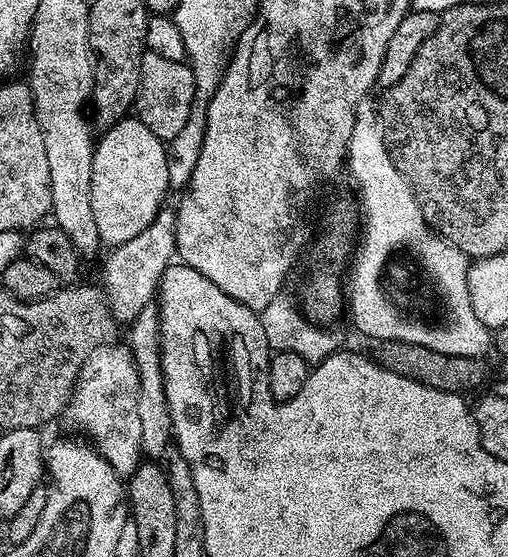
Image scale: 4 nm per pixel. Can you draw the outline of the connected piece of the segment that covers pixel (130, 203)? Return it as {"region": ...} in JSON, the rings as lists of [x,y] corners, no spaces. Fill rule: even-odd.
{"region":[[[135,115],[102,130],[101,136],[93,155],[93,215],[100,242],[114,247],[141,235],[164,208],[163,200],[169,196],[168,146]]]}

